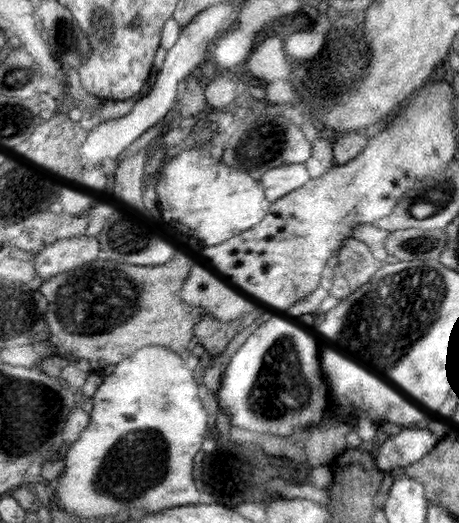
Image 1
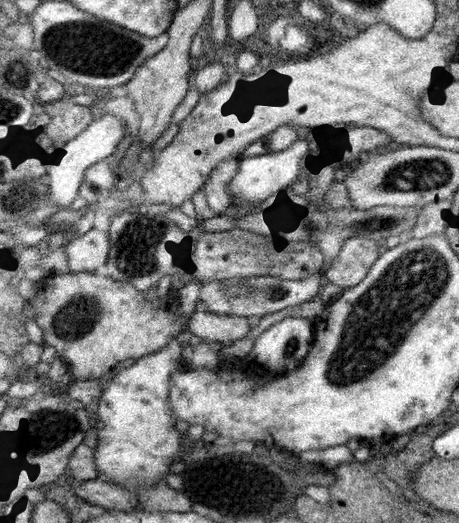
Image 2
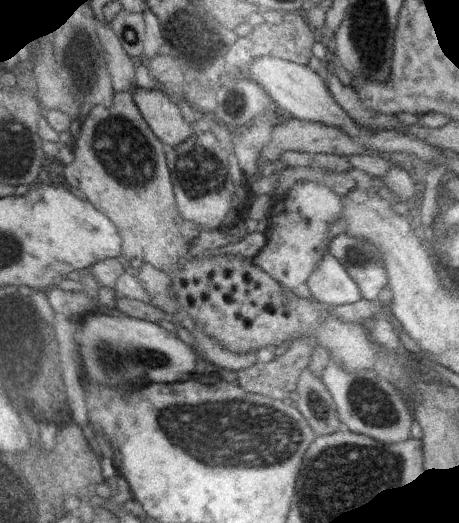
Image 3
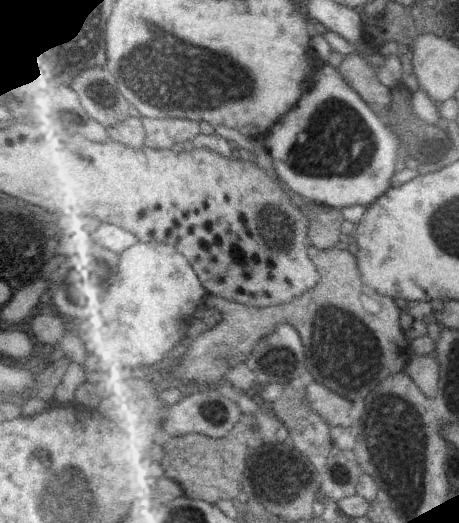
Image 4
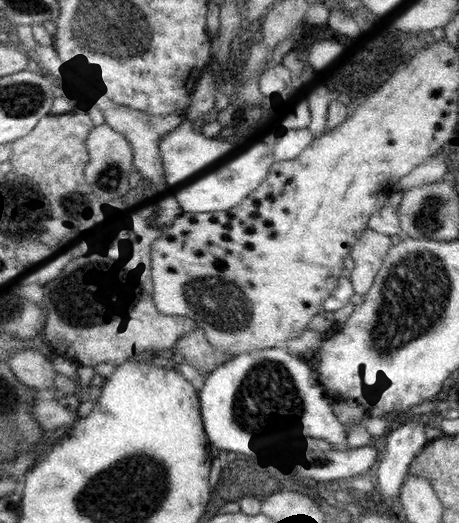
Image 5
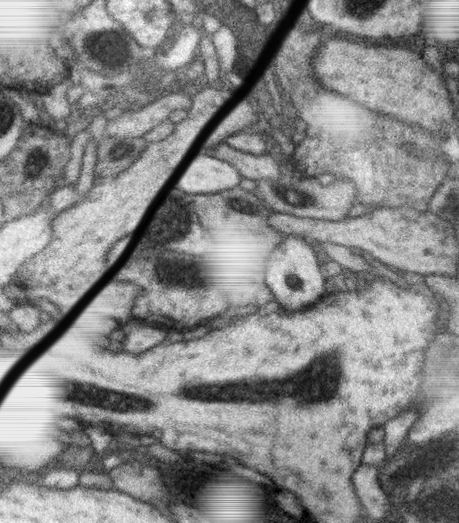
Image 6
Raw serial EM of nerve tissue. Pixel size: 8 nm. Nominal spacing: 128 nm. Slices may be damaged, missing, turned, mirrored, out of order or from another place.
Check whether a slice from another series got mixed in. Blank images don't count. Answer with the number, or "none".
none

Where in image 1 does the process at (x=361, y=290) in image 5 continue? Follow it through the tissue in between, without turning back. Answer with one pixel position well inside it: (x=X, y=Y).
(x=357, y=264)

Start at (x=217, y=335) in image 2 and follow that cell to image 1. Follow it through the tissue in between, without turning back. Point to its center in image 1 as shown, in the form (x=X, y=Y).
(x=215, y=338)

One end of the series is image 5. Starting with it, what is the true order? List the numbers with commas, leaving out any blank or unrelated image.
5, 4, 1, 3, 2, 6

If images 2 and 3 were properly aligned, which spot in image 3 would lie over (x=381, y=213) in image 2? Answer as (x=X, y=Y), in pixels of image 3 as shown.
(x=315, y=380)

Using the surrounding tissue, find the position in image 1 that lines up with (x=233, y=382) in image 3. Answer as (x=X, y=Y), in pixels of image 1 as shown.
(x=328, y=301)

